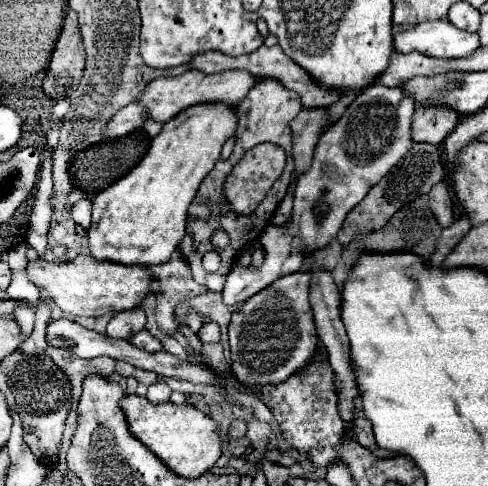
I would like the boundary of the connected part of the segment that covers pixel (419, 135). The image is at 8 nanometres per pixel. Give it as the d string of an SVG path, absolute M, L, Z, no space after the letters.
M426 105L416 109L412 121L412 139L424 143L442 143L456 127L458 113L446 105Z

